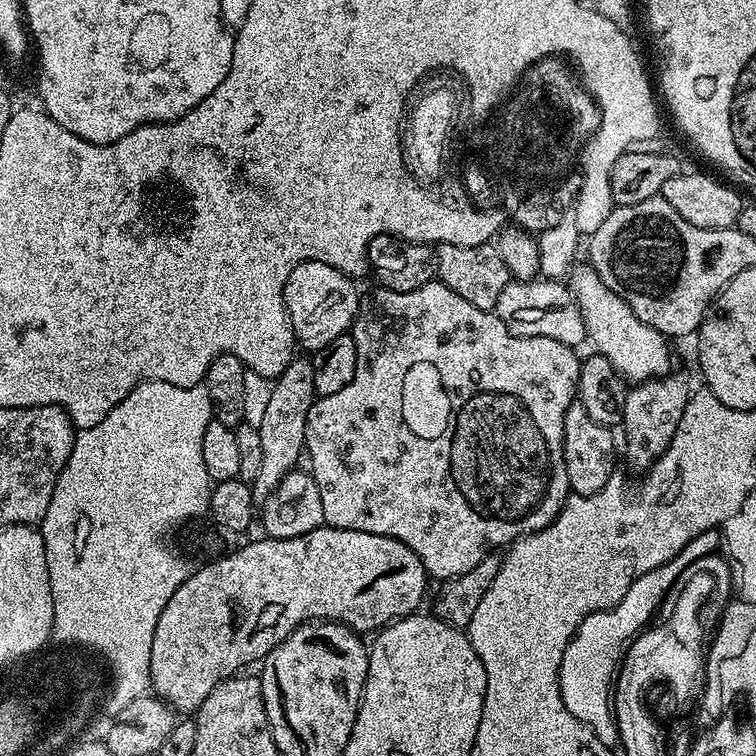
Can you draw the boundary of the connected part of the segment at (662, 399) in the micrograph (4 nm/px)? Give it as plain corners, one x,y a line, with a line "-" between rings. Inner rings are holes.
654,376
651,380
641,380
628,388
624,403
624,440
622,436
622,456
628,459
632,468
647,470
664,453
678,428
678,422
686,410
690,387
680,376

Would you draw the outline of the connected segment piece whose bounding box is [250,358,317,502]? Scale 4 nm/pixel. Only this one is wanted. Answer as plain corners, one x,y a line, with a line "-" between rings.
294,358
282,370
280,376
271,381
270,402
263,414
262,424
258,428
258,438
262,442
262,467
258,475
250,482
252,498
256,502
269,500
278,490
282,478
301,463
305,455
304,435
306,434
306,418
310,414
310,406
316,400
314,390
314,370
311,359

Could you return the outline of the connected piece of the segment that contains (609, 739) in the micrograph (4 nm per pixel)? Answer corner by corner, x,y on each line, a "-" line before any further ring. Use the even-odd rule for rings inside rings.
711,528
703,531
702,534
696,535
682,548
682,550
670,559
668,563
662,566
656,566
653,570
648,570
646,574
636,578
634,582
628,584
626,593
612,608
606,611
596,611
584,618
582,623
576,628
575,634
571,641
567,644
566,650
563,652
562,662
559,668
559,688
560,697
563,704
570,714
574,714
579,721
585,724
585,727
592,729
595,736
603,743
609,746
615,745
619,741
619,732
616,728
615,711
614,711
614,683
615,675
618,671
619,663
623,659
623,653
627,644
653,619
652,614
657,610
666,594
673,591
677,582
683,575
691,569
695,563
699,563
703,559
707,559
717,549
723,547
723,533
717,528

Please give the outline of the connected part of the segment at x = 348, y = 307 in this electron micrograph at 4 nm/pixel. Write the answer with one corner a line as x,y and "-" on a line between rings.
307,260
290,270
290,278
286,278
284,287
284,301
292,333
296,335
301,349
315,350
326,346
326,342
334,342
334,338
345,335
351,329
362,299
361,293
356,293
352,284
355,283
349,277
326,262

